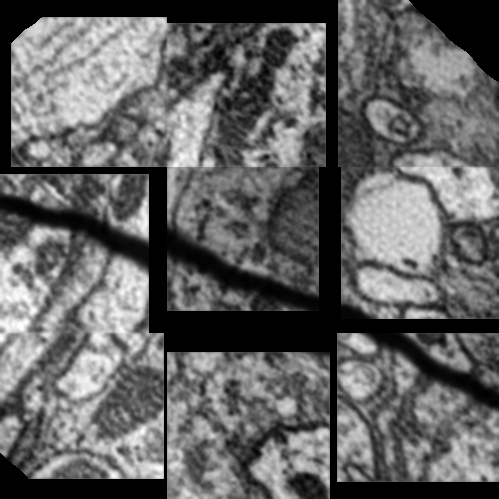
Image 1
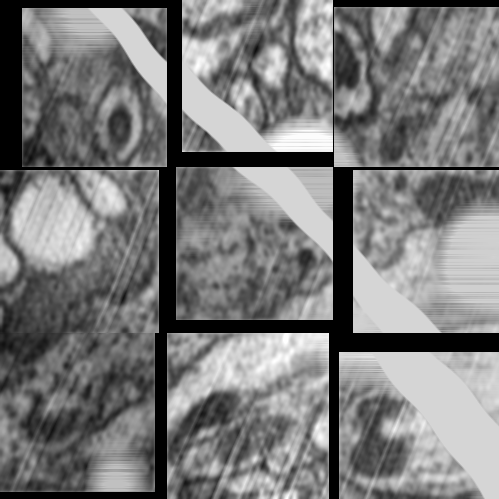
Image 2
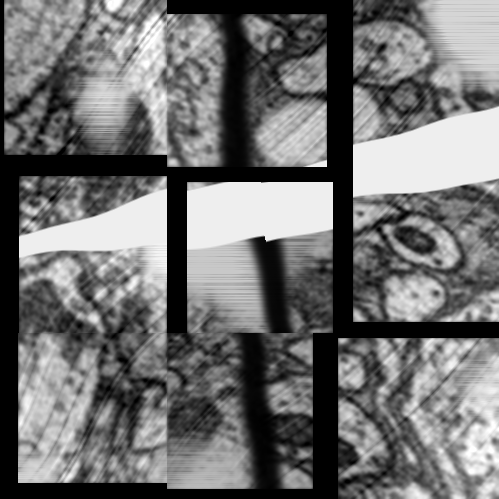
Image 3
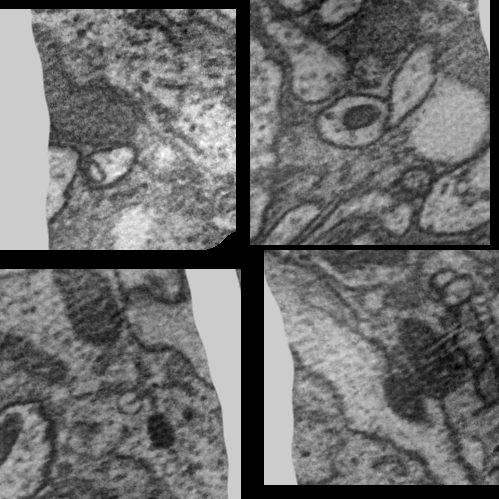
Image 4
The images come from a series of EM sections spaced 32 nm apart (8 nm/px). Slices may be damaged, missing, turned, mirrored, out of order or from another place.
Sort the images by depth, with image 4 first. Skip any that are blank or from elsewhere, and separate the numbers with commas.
4, 3, 2, 1

